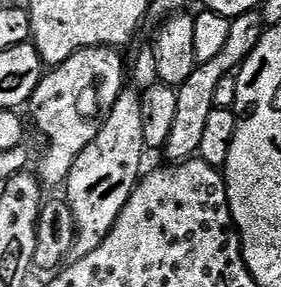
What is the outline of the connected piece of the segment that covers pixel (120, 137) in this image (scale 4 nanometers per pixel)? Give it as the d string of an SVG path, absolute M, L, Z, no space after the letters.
M126 88L120 92L114 106L101 121L98 134L94 134L94 142L90 142L90 146L86 146L86 150L78 154L66 181L66 199L70 210L74 210L76 223L76 237L68 255L69 261L86 258L90 250L102 246L114 222L118 222L122 206L126 206L130 194L136 189L136 182L145 167L144 155L146 149L140 95L136 90Z

